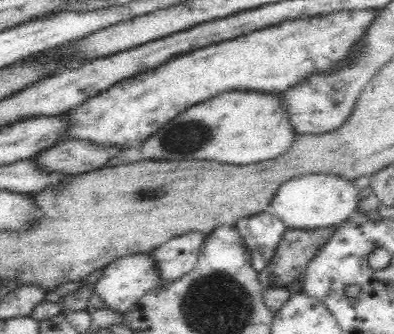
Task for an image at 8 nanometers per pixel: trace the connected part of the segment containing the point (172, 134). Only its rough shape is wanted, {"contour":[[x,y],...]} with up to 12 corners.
{"contour":[[225,91],[168,121],[143,160],[247,165],[295,135],[278,93]]}

